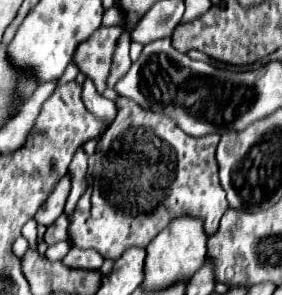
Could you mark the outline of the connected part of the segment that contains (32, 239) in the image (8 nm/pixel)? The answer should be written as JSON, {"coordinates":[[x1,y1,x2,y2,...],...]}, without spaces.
{"coordinates":[[34,218,30,219,25,226,22,228,22,235,27,239,29,243,29,248,36,250,37,249,37,222]]}

